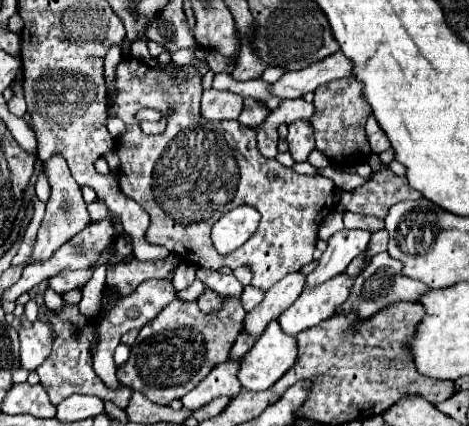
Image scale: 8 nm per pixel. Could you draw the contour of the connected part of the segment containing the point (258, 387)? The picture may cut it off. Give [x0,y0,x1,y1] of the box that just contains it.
[237,321,297,391]

